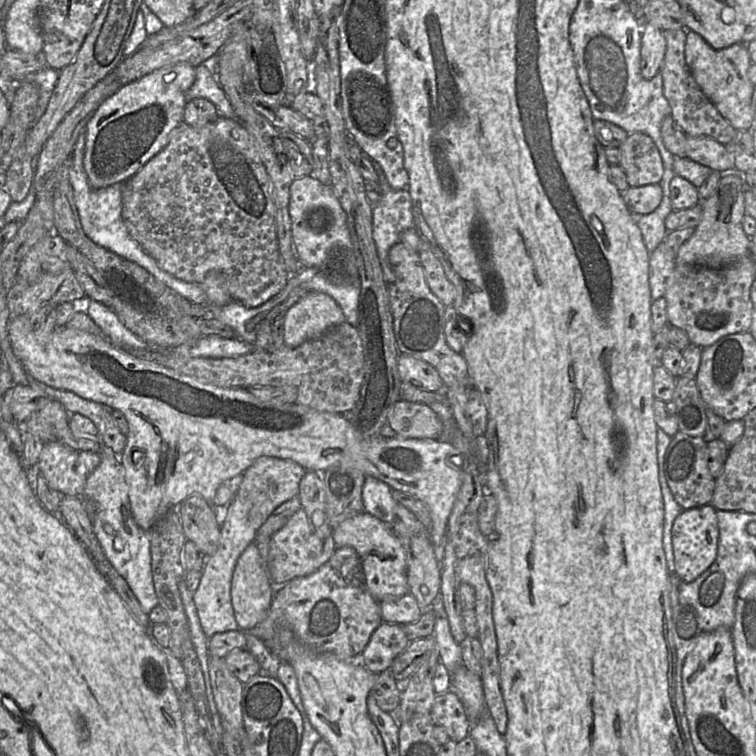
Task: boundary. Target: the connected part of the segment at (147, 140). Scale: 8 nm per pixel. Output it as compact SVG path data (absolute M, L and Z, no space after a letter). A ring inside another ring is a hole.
M188 63L166 66L123 86L101 103L86 127L83 166L93 189L124 183L167 145L172 131L183 122L186 93L193 85L195 76L196 67Z

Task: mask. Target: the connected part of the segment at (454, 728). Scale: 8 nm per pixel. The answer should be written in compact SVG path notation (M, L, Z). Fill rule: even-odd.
M453 690L437 694L432 708L432 716L443 726L450 739L460 742L470 733L470 720L464 706Z

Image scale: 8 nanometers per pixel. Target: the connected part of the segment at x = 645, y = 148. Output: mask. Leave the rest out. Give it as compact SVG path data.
M630 133L619 146L619 165L630 187L658 184L664 175L663 161L654 141L645 133Z

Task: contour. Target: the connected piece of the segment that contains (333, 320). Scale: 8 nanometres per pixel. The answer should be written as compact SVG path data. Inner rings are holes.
M309 292L284 316L285 346L296 348L344 322L346 321L342 309L330 296L320 292Z

